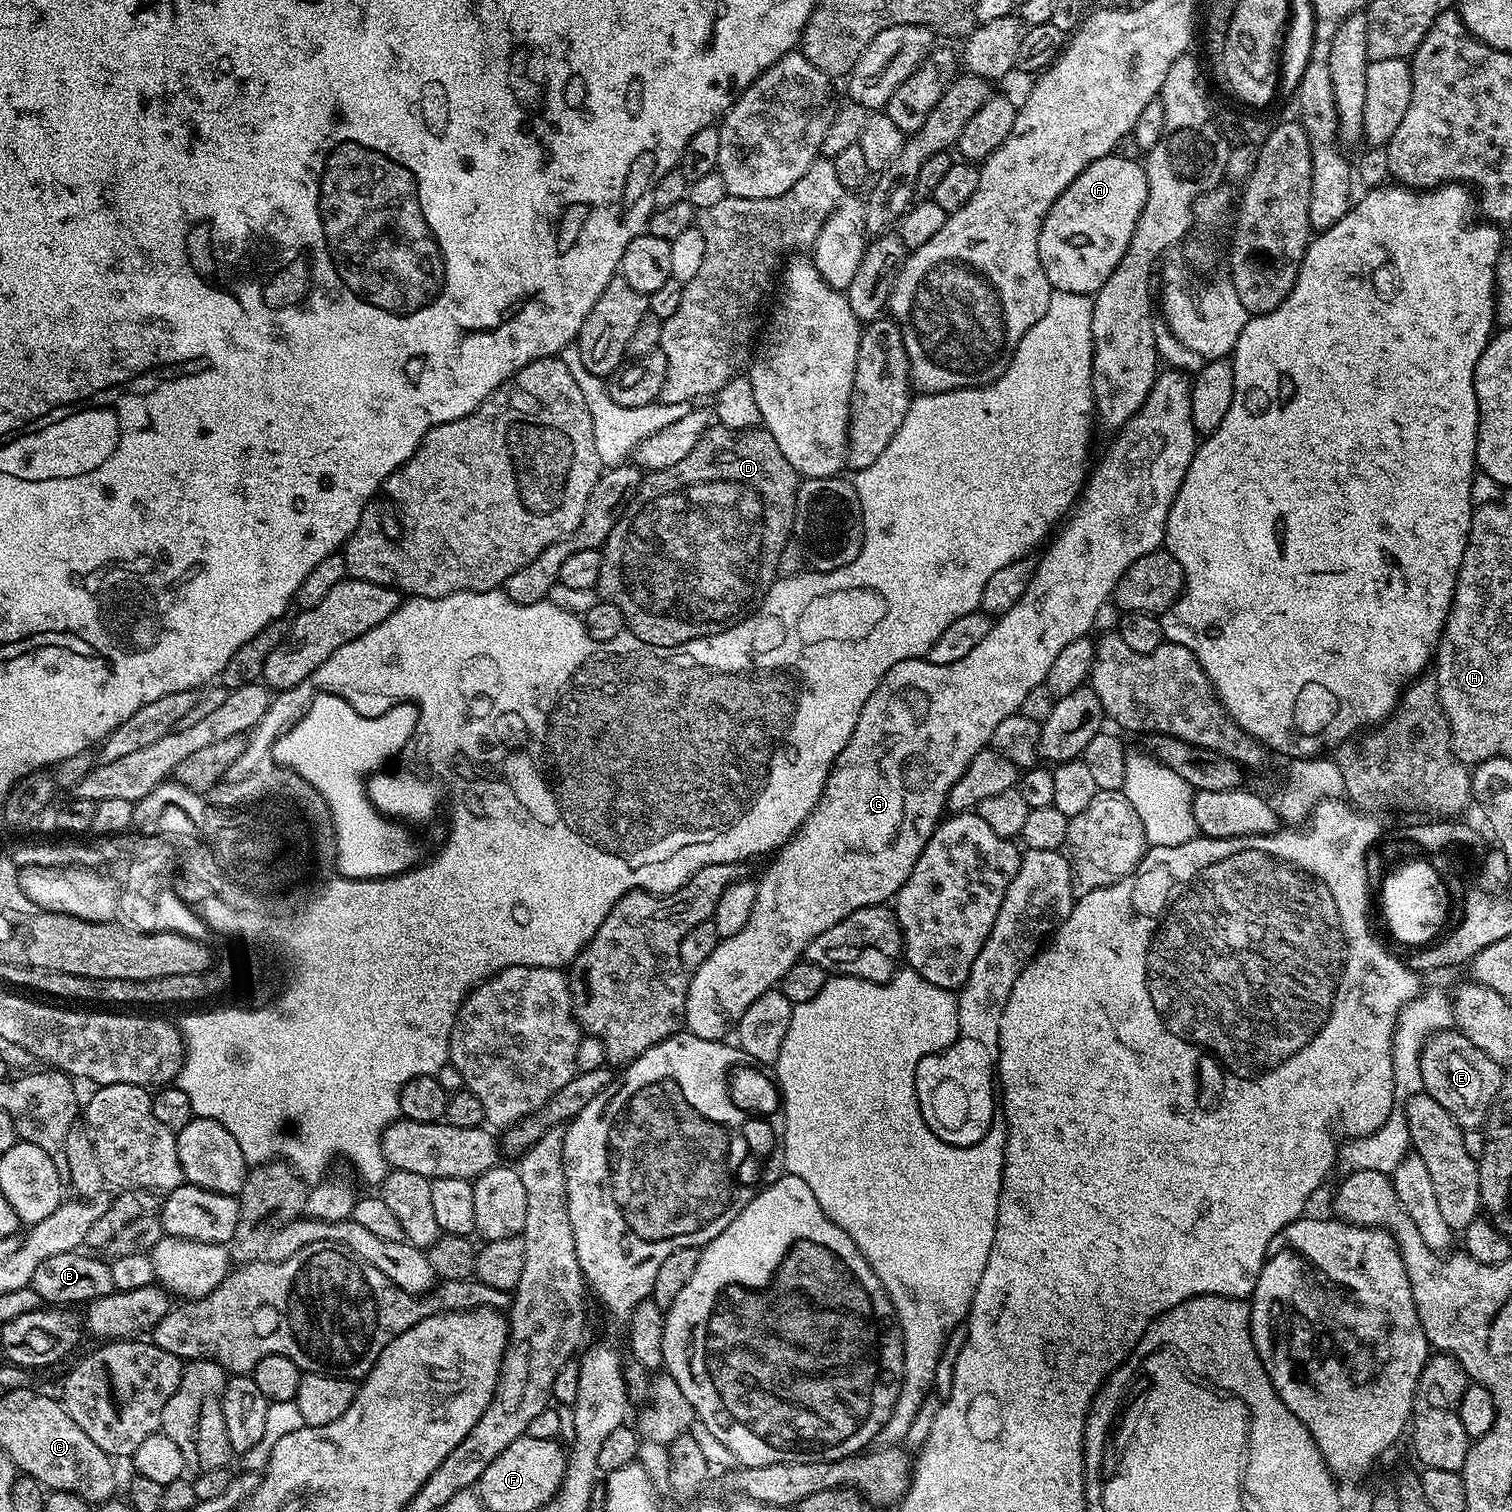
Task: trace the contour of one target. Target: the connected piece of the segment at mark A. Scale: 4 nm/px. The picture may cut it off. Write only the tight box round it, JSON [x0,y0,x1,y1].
[1038,155,1147,296]

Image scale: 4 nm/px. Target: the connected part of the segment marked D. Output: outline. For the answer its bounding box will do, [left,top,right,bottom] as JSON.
[596,427,798,646]

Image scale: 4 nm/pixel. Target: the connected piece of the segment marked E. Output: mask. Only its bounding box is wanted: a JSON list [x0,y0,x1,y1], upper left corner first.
[1420,1030,1505,1130]

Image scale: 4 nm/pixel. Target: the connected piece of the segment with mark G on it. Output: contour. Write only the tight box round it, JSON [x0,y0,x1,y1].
[684,370,1198,1040]

